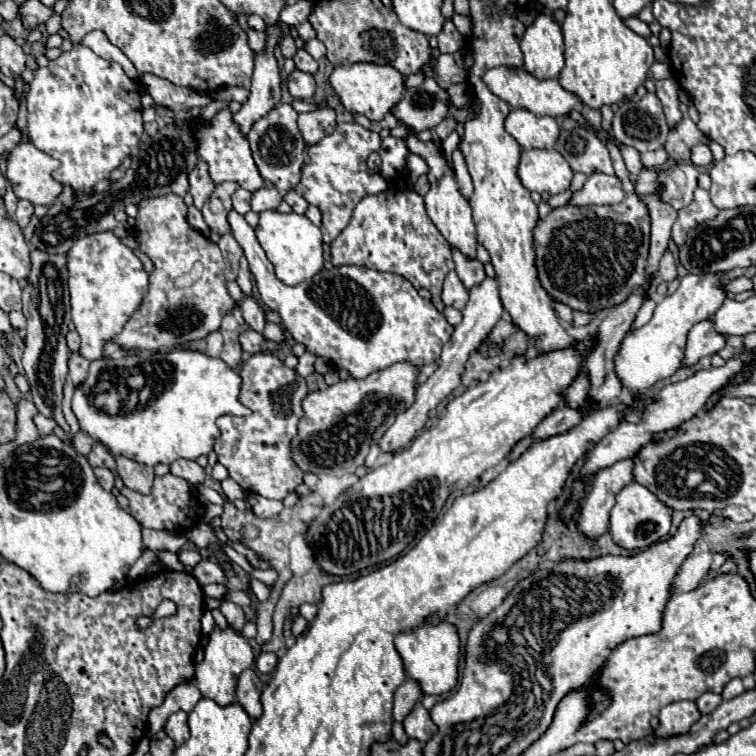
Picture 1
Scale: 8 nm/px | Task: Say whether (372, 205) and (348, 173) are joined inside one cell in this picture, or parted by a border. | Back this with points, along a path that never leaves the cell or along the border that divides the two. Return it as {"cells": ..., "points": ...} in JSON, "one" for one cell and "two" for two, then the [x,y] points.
{"cells":"two","points":[[330,245],[342,233],[342,230],[348,226],[352,219],[354,208],[366,196],[380,194],[380,192],[384,192],[391,185]]}

